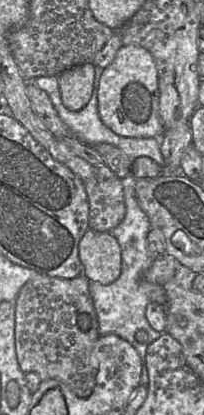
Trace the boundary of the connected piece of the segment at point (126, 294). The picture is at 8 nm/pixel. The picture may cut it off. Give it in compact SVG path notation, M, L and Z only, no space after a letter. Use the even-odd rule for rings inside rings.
M131 173L131 174L127 175L126 177L122 178L121 179L121 183L122 183L122 186L123 186L123 194L124 194L124 201L125 201L125 216L124 216L124 219L122 220L122 222L117 227L115 227L114 229L112 229L110 231L110 233L116 238L116 240L118 241L118 243L120 245L120 248L121 248L122 270L121 270L120 276L115 281L113 281L110 284L101 284L101 283L98 283L98 282L95 282L95 281L89 281L89 292L90 292L91 298L92 298L92 301L93 301L94 309L96 311L96 315L97 315L97 319L98 319L98 332L99 332L100 336L101 335L106 335L106 334L115 334L115 335L120 336L121 338L123 338L127 342L129 342L137 350L137 352L138 352L138 354L140 356L140 359L142 361L141 375L146 375L146 374L148 374L148 370L147 370L147 367L146 367L146 352L147 352L147 348L148 348L148 346L151 343L153 343L163 333L166 333L166 332L159 332L159 331L154 330L150 326L150 324L148 323L148 321L146 319L146 307L150 303L150 292L151 292L151 289L152 289L153 285L158 285L158 284L152 284L152 283L147 282L144 279L144 277L143 277L144 272L150 267L150 265L152 264L153 260L155 259L155 257L153 257L151 255L151 253L149 252L148 245L147 245L147 235L148 235L148 232L151 229L151 225L150 225L150 222L149 222L149 219L148 219L147 215L140 208L140 206L139 206L139 204L137 202L137 198L136 198L136 194L135 194L136 178L134 176L132 176L132 173ZM139 330L145 330L147 332L148 337L147 337L147 341L146 342L141 342L140 343L140 342L138 342L136 340L135 335L136 335L136 333Z

